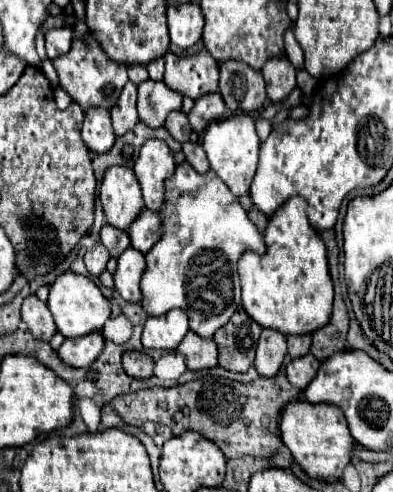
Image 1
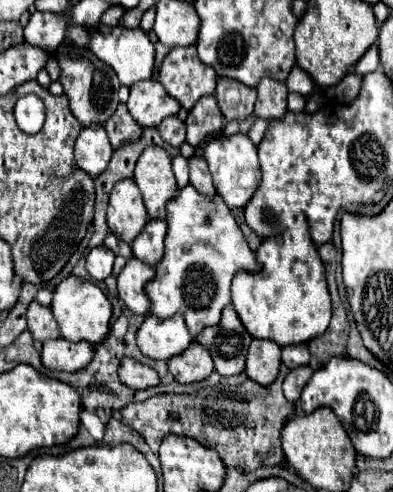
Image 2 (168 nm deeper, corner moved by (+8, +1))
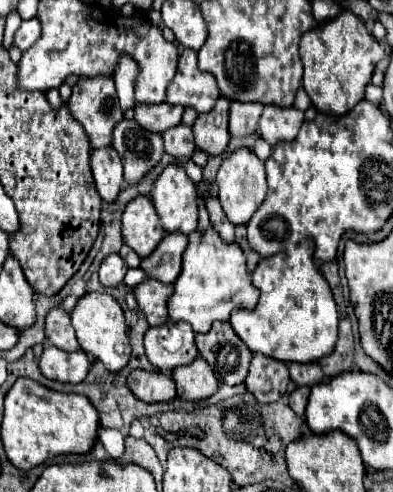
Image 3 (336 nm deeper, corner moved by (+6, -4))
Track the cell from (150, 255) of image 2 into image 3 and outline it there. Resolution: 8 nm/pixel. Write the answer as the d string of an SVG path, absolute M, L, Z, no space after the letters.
M166 234L150 258L142 258L140 268L164 284L174 284L182 270L182 254L188 246L186 234Z

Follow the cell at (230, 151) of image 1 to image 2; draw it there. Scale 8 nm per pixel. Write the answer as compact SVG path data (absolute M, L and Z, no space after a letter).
M236 133L230 137L224 135L216 135L210 141L204 143L202 147L202 157L210 167L212 173L212 181L216 187L216 193L224 199L224 203L228 203L230 209L236 207L244 207L252 193L258 187L258 155L256 155L256 145L248 139L248 135L244 133Z

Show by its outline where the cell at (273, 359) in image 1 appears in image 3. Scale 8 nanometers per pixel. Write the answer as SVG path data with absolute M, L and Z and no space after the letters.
M254 354L246 378L246 388L258 402L276 402L286 392L290 378L282 362L274 362L262 354Z

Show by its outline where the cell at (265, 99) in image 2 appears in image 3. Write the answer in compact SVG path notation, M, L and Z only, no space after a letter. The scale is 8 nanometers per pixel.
M264 106L260 116L258 134L270 146L280 142L292 142L304 122L304 112L296 108L280 108L280 106Z

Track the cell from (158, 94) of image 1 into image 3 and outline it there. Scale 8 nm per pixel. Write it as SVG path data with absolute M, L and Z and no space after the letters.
M154 104L154 106L136 106L134 108L134 120L150 132L164 132L172 126L178 126L182 122L184 108L178 104Z

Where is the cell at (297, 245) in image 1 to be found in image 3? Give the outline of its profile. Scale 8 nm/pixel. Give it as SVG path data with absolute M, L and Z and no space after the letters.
M306 240L296 246L290 246L286 252L280 252L270 258L262 258L256 270L252 272L252 282L260 290L260 300L254 310L234 310L230 316L230 326L238 334L238 338L256 354L264 354L268 358L288 362L318 362L336 346L338 338L338 310L332 298L332 290L326 278L314 264L314 242Z

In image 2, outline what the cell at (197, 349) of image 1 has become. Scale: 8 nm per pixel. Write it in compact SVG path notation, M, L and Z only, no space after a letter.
M192 341L184 353L168 359L168 369L178 383L194 383L206 379L212 373L214 363L202 345Z

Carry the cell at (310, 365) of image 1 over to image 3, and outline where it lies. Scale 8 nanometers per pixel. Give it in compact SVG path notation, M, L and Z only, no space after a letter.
M296 388L294 394L290 394L290 408L300 416L304 418L304 410L306 410L306 404L308 404L308 396L310 396L310 388Z

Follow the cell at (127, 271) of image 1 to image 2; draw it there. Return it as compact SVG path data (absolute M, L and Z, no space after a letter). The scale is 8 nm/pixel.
M130 257L118 275L118 297L136 315L148 313L148 299L144 297L144 285L152 279L152 267L140 259Z

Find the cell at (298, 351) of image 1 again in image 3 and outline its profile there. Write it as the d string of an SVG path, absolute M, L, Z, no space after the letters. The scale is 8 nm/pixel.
M288 364L290 378L296 386L316 386L316 382L324 382L324 374L318 364Z

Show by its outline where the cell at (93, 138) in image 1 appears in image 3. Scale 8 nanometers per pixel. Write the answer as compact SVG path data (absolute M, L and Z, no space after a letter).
M108 146L106 150L92 150L90 166L100 198L112 204L118 198L120 190L126 186L122 178L122 160L118 154L114 154L112 146Z

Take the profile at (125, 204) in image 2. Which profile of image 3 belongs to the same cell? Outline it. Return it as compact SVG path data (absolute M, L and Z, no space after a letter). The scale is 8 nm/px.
M138 196L126 206L122 214L122 236L140 258L146 258L156 250L160 240L166 236L166 230L150 198Z

